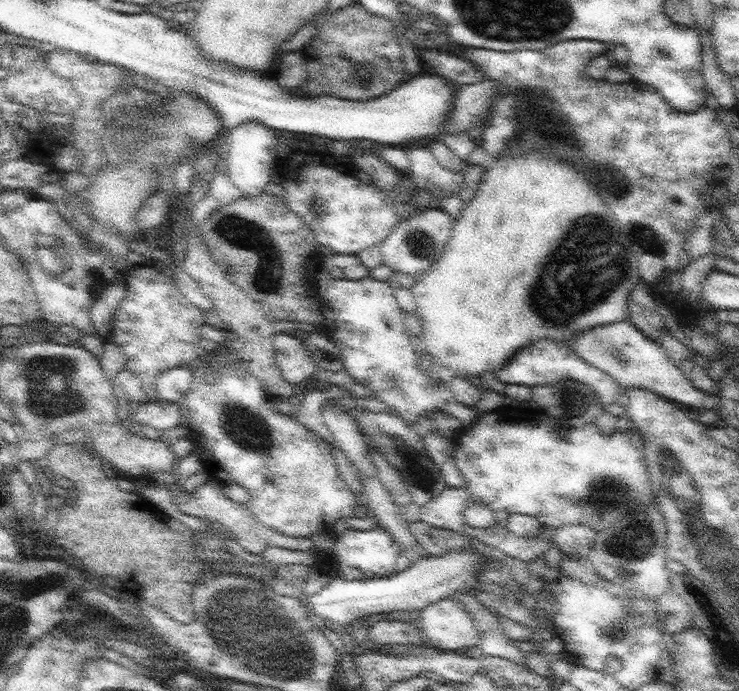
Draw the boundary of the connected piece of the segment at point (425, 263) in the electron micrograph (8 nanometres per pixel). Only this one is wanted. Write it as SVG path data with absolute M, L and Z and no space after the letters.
M441 207L419 209L406 218L401 219L398 226L379 244L383 262L394 272L411 274L415 281L426 269L432 267L444 253L448 239L452 235L452 225L455 220Z

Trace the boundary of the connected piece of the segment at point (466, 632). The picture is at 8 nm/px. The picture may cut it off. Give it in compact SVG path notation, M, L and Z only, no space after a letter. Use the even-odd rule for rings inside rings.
M446 597L438 602L432 603L420 611L420 618L417 624L420 626L427 644L434 645L435 647L442 648L441 651L459 651L461 648L478 647L480 643L480 630L476 628L476 624L472 622L470 614L466 612L466 608Z

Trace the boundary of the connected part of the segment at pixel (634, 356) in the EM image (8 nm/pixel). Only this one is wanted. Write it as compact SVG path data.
M626 319L582 332L576 338L568 340L567 346L574 349L578 356L595 368L600 368L603 372L610 374L622 388L647 388L661 398L691 407L706 404L708 414L717 413L721 406L720 397L698 390L691 380L686 378L680 366L670 359L666 349L658 341L650 339L644 331L640 331L634 323Z

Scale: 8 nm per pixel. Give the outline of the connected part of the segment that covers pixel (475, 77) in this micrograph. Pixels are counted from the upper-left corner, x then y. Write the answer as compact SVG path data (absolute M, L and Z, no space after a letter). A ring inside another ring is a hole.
M419 48L419 55L427 62L438 76L452 82L456 88L476 84L484 80L484 72L470 62L468 58L458 55L443 54L436 49Z

